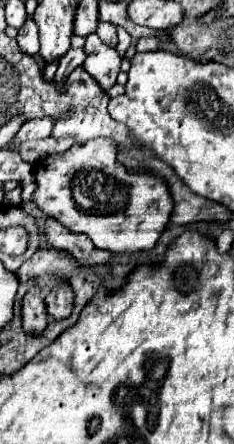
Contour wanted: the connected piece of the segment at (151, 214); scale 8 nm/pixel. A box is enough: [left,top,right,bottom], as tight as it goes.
[34,138,172,252]

